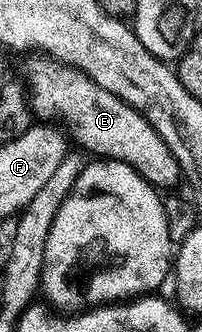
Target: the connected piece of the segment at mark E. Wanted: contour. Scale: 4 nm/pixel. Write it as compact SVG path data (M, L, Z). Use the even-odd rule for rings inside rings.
M35 56L39 57L33 57L26 63L26 78L24 77L27 82L29 107L34 118L45 123L60 123L59 121L62 121L65 124L65 127L63 126L64 132L71 138L74 146L75 144L82 145L87 152L93 153L89 155L97 159L127 163L144 181L148 181L158 190L165 191L168 185L173 185L177 180L179 182L182 180L183 174L175 155L171 155L167 143L160 135L158 126L156 124L153 126L154 122L150 118L145 117L130 102L119 99L114 93L99 87L99 83L92 81L85 73L80 73L79 70L71 68L70 65L61 64L52 56Z

